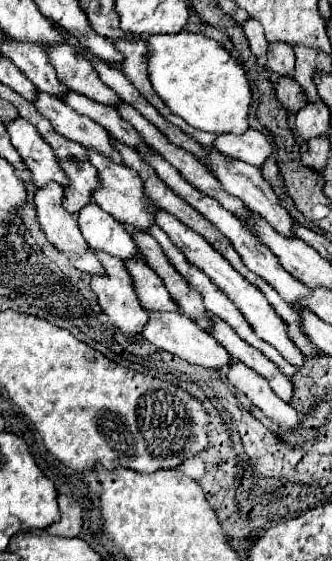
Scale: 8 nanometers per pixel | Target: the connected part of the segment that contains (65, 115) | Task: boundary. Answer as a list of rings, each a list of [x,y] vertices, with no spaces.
[[[38,93],[38,99],[34,105],[36,105],[38,113],[42,113],[46,119],[50,119],[52,127],[62,137],[68,137],[70,141],[80,143],[88,151],[102,153],[108,159],[112,159],[114,163],[122,163],[122,157],[110,143],[110,135],[98,123],[90,121],[84,115],[74,113],[74,109],[70,109],[66,103],[62,103],[60,99],[56,99],[52,95],[46,95],[46,93]]]

